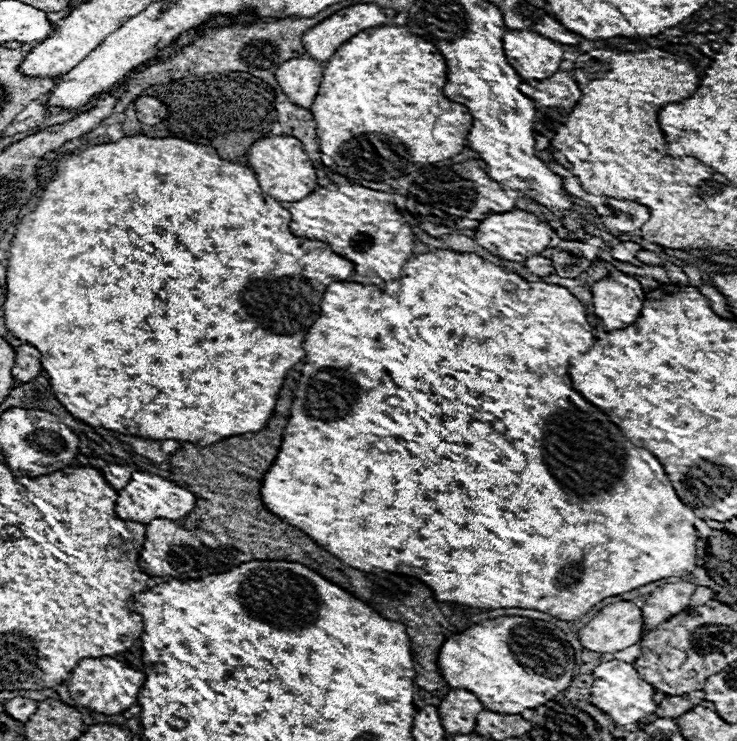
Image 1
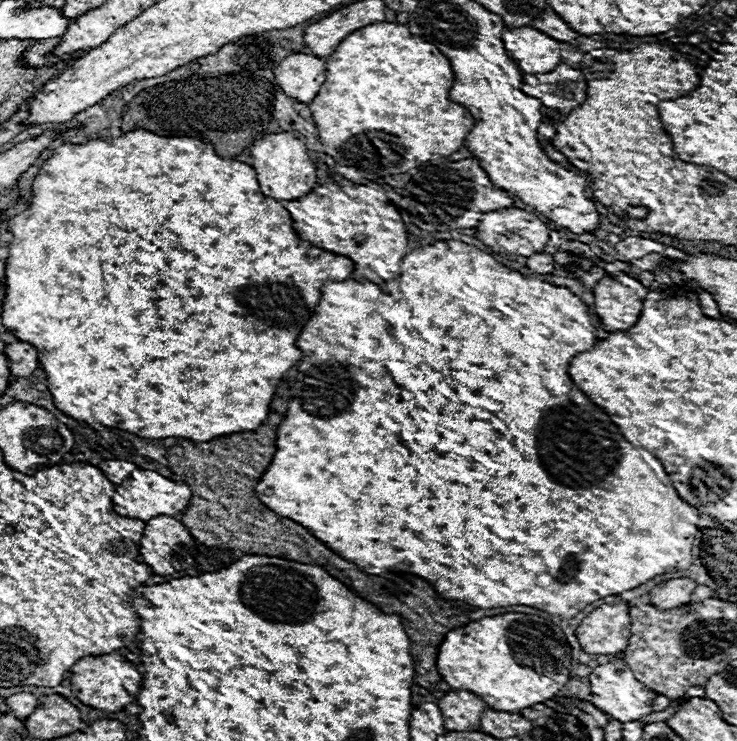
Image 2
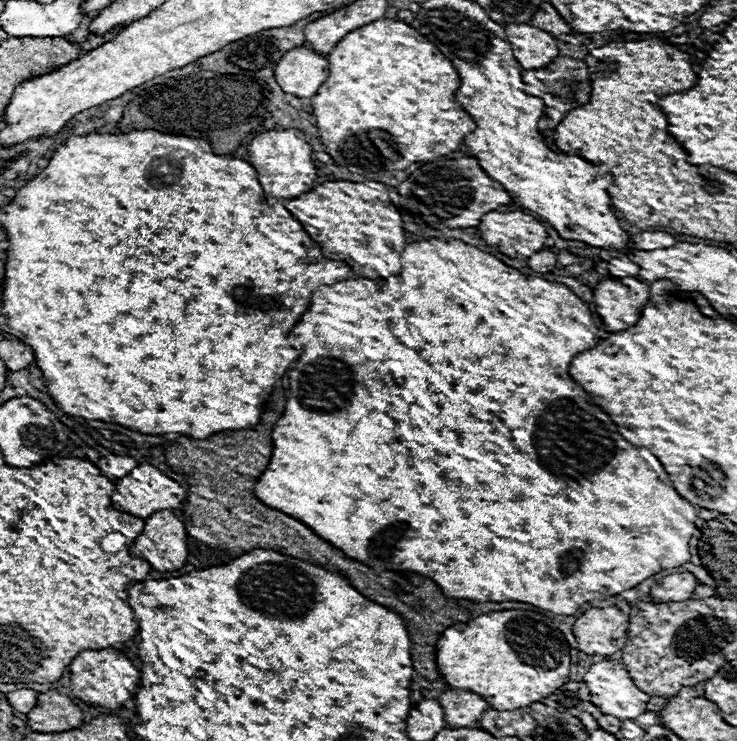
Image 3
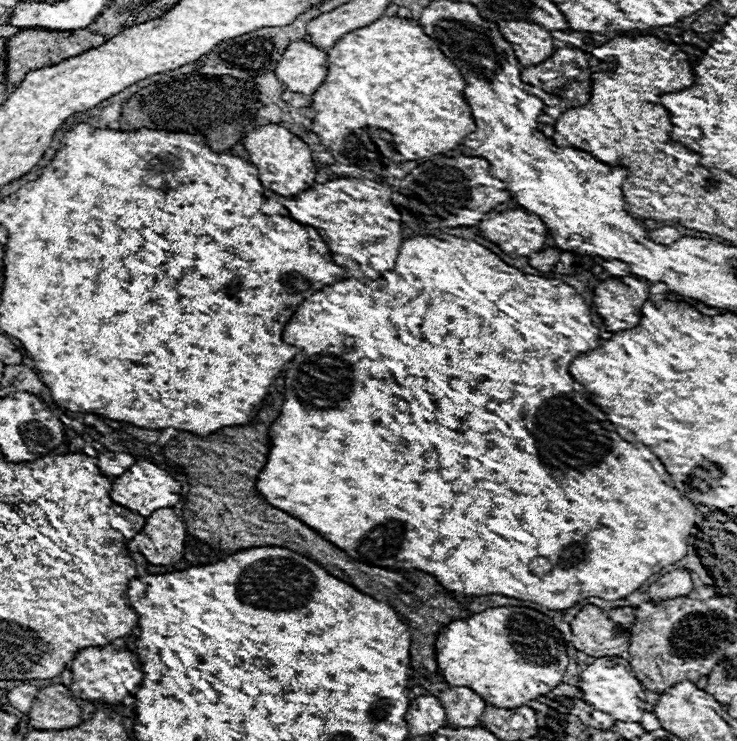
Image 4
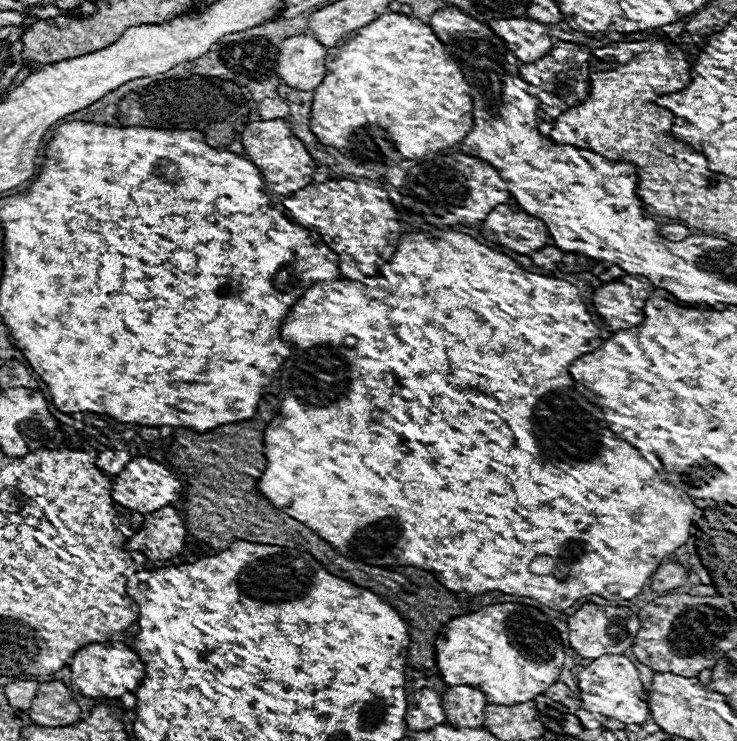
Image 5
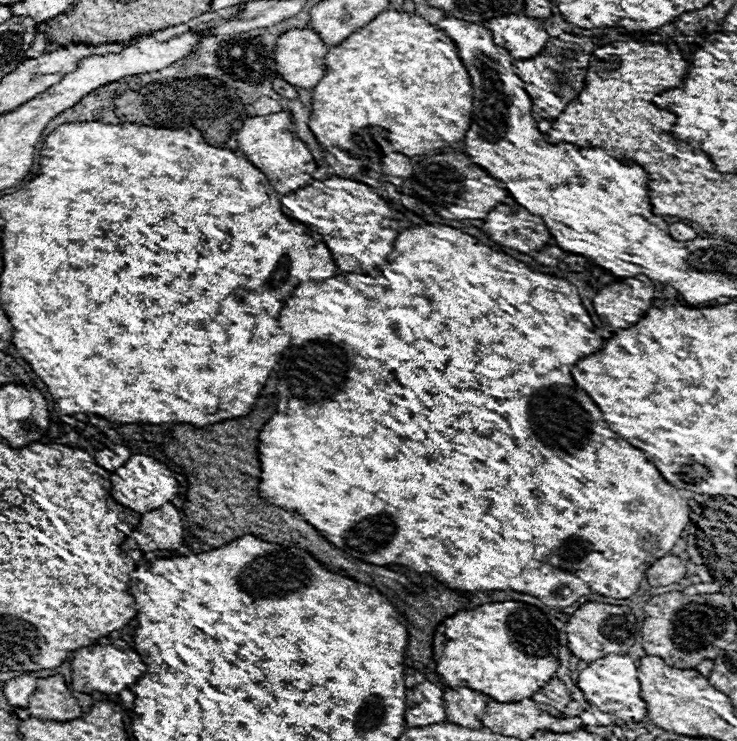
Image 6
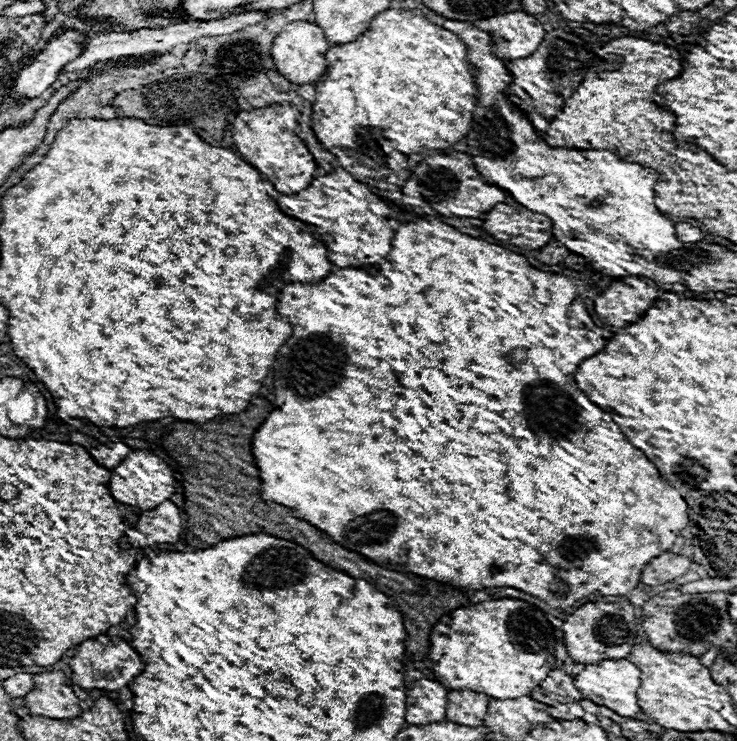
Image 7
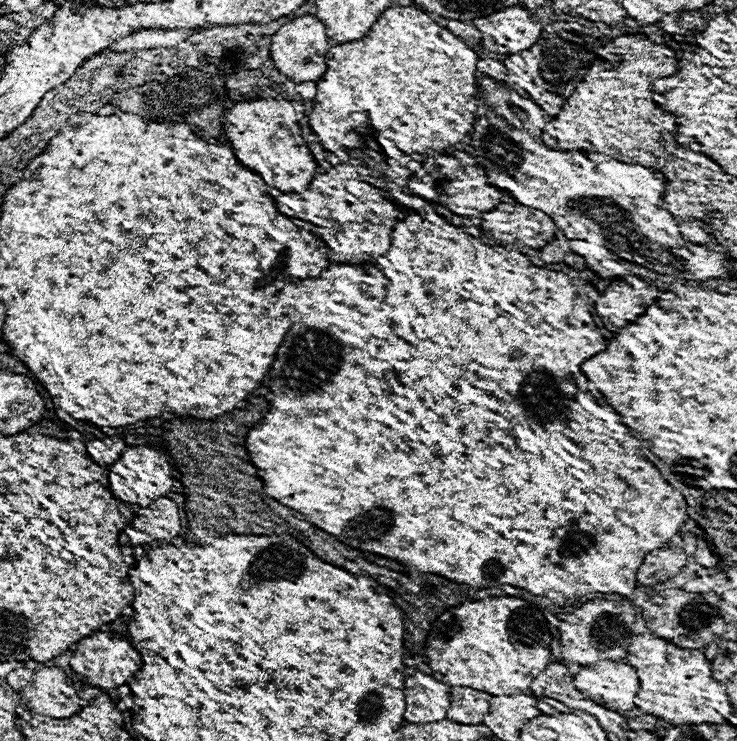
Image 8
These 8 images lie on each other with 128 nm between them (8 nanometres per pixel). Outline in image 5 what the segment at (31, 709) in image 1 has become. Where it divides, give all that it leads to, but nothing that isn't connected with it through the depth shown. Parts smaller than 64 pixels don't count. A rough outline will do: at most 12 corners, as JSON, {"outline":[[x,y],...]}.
{"outline":[[18,680],[4,686],[10,706],[28,710],[38,682]]}

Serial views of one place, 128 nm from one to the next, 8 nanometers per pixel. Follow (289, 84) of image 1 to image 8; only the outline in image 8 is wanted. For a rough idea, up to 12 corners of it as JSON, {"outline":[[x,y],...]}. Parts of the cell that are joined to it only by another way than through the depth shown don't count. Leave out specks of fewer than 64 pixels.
{"outline":[[310,14],[270,42],[274,66],[292,80],[318,80],[334,40]]}

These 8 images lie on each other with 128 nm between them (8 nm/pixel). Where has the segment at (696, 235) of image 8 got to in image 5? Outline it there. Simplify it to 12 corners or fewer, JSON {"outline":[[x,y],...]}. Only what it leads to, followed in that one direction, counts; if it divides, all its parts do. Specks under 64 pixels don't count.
{"outline":[[666,224],[660,228],[670,242],[680,242],[690,236],[682,224]]}

